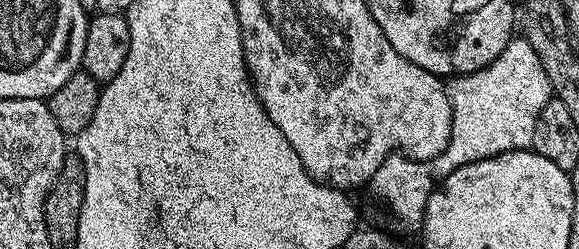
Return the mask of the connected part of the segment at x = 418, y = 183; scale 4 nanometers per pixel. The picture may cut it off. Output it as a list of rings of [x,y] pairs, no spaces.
[[[524,37],[511,38],[510,44],[484,69],[451,78],[450,144],[431,159],[411,159],[405,153],[389,155],[376,169],[372,188],[378,199],[406,227],[421,228],[428,197],[439,182],[469,163],[496,157],[509,151],[525,151],[533,144],[540,109],[552,97],[552,88],[536,49]]]

